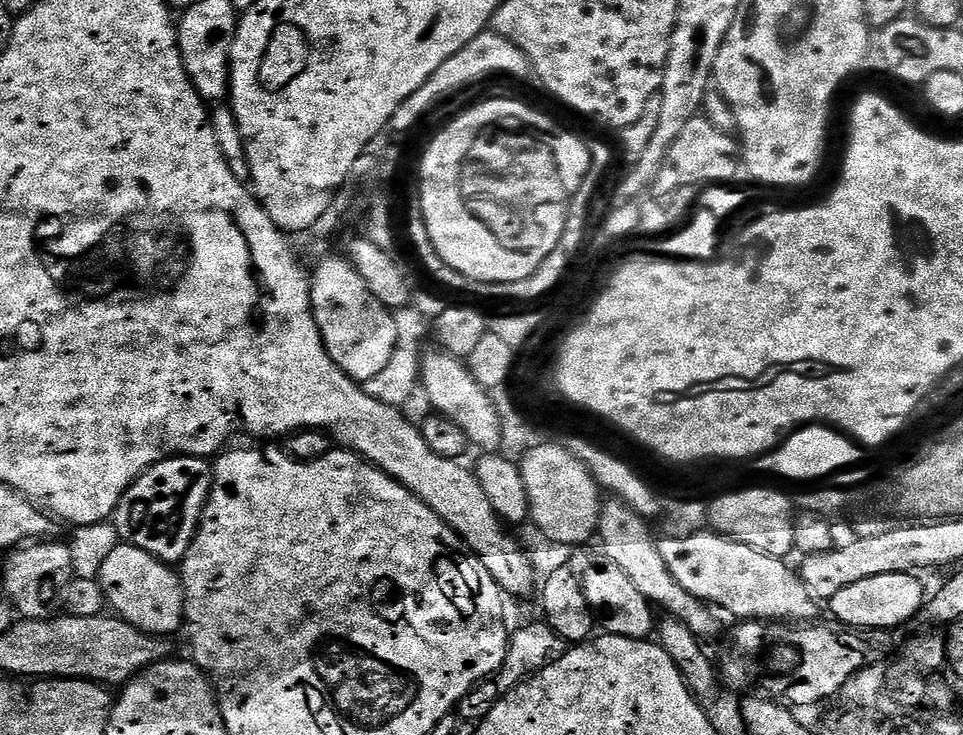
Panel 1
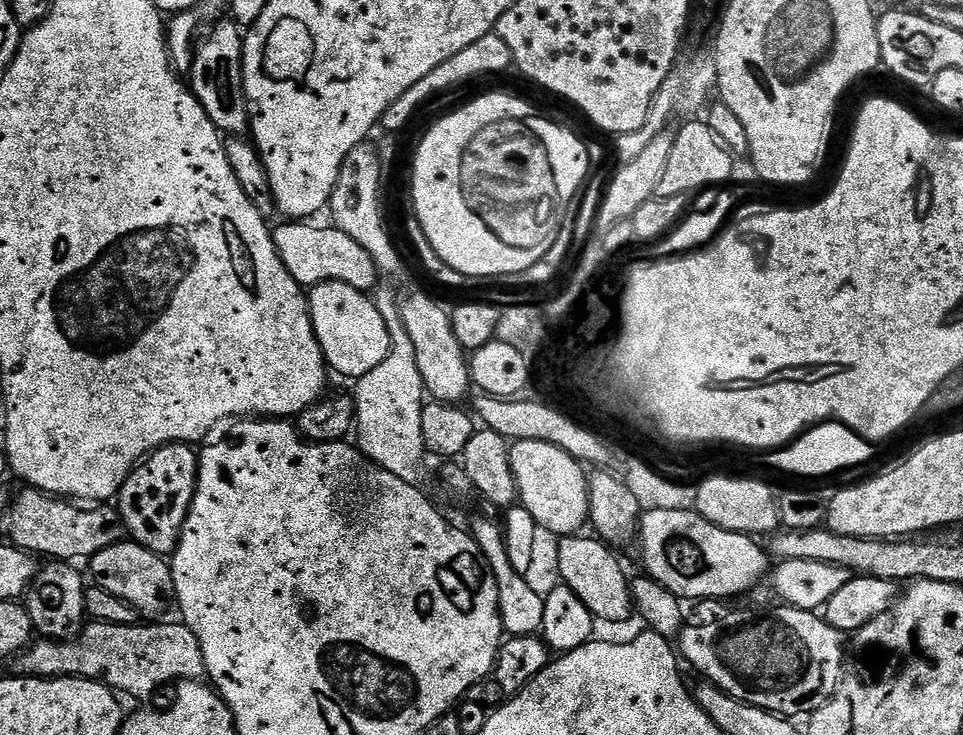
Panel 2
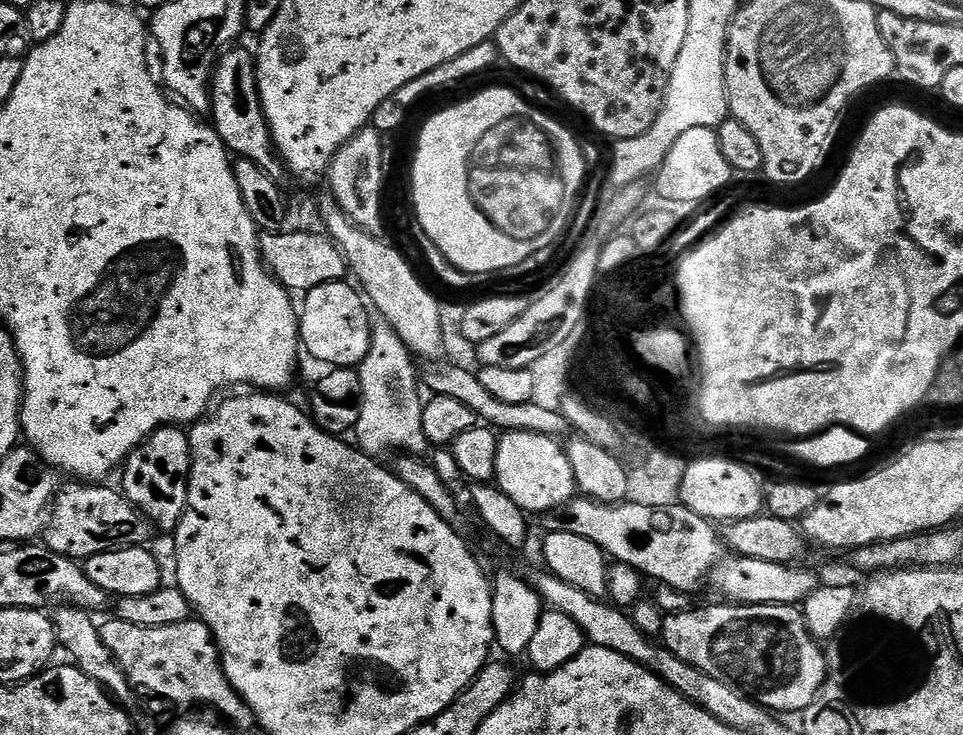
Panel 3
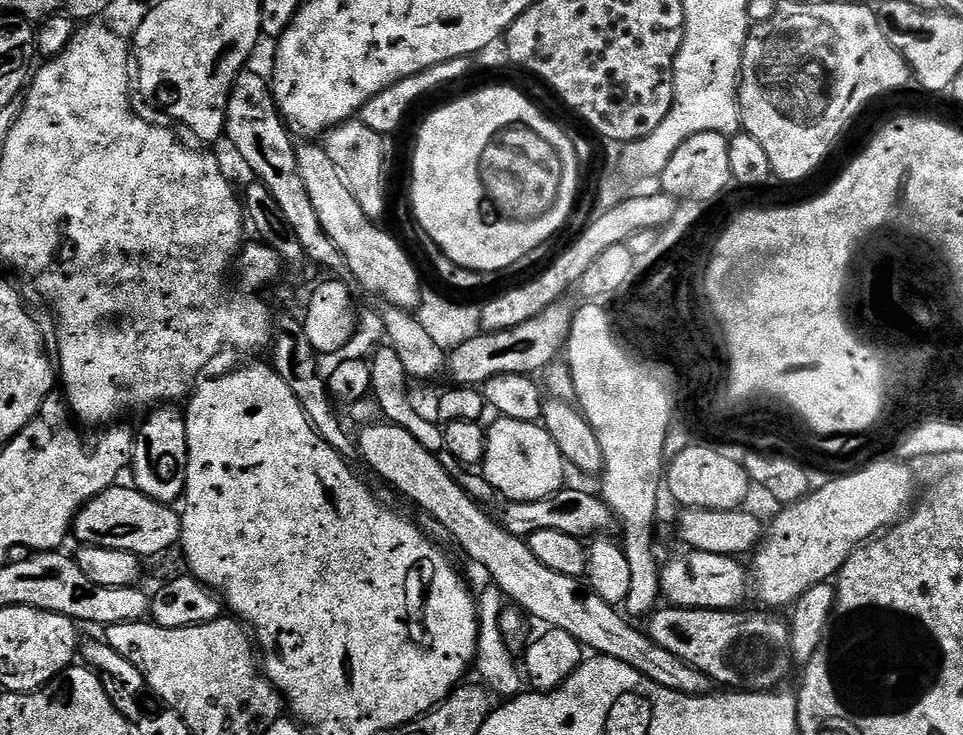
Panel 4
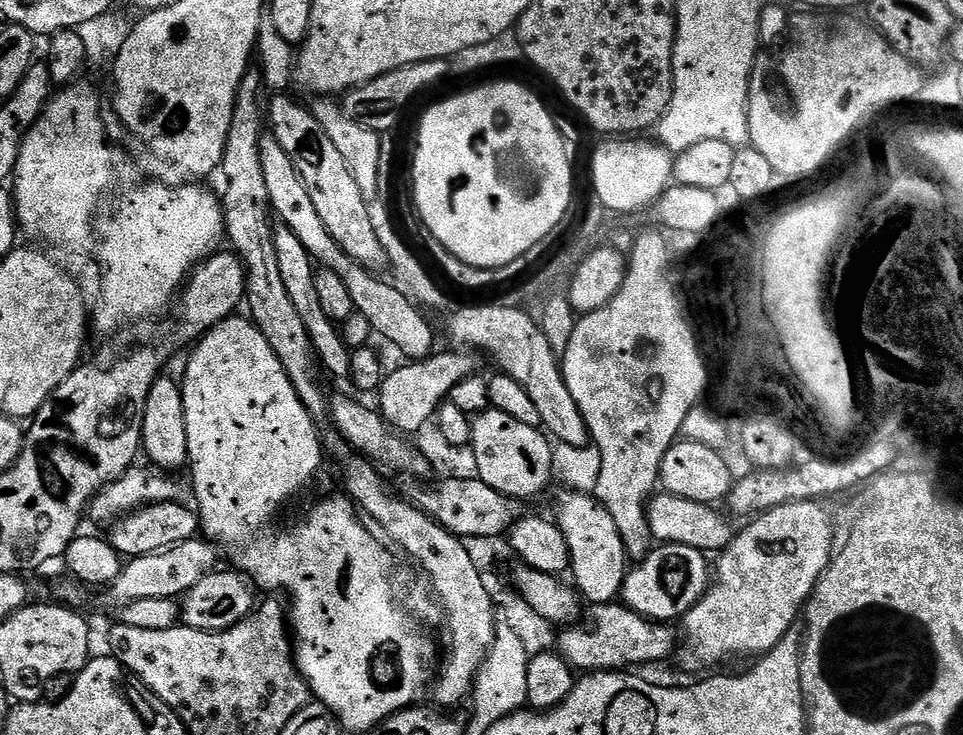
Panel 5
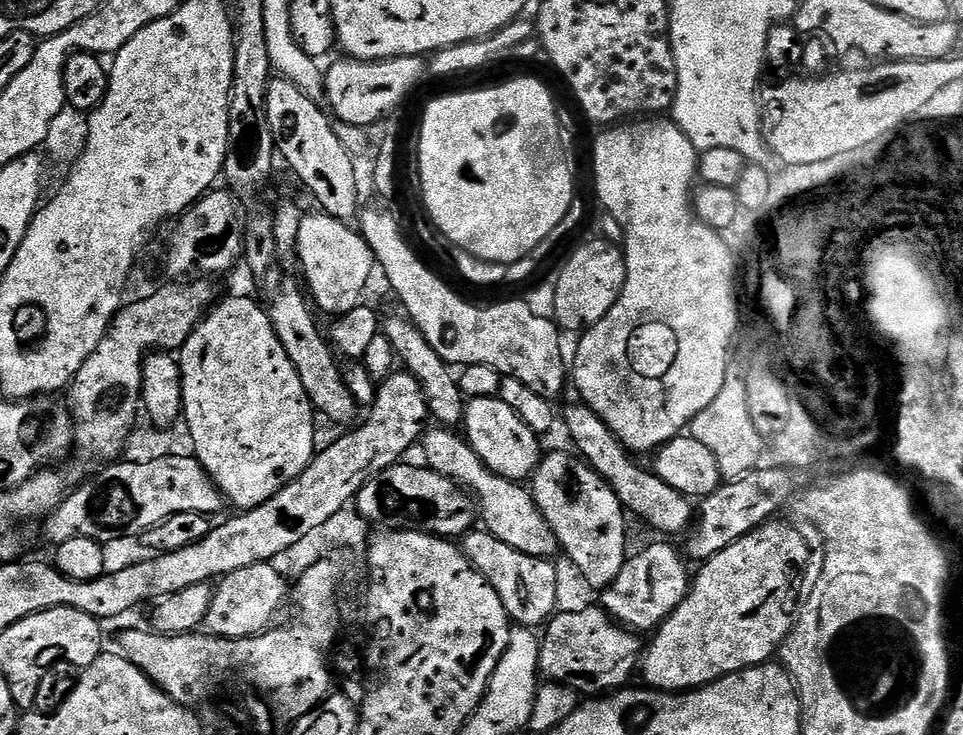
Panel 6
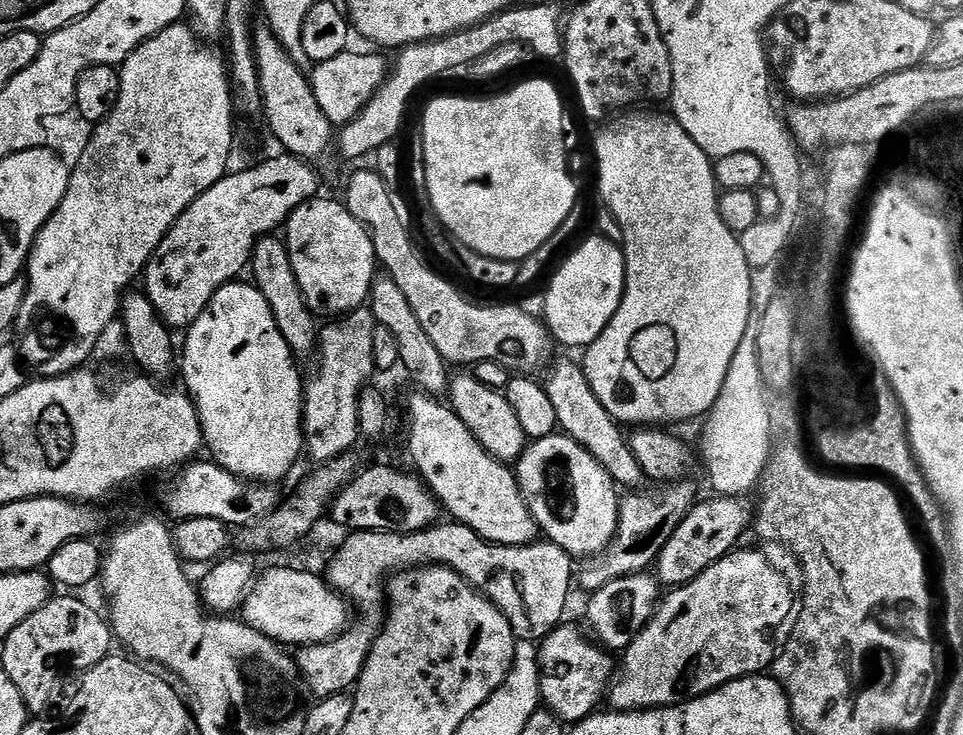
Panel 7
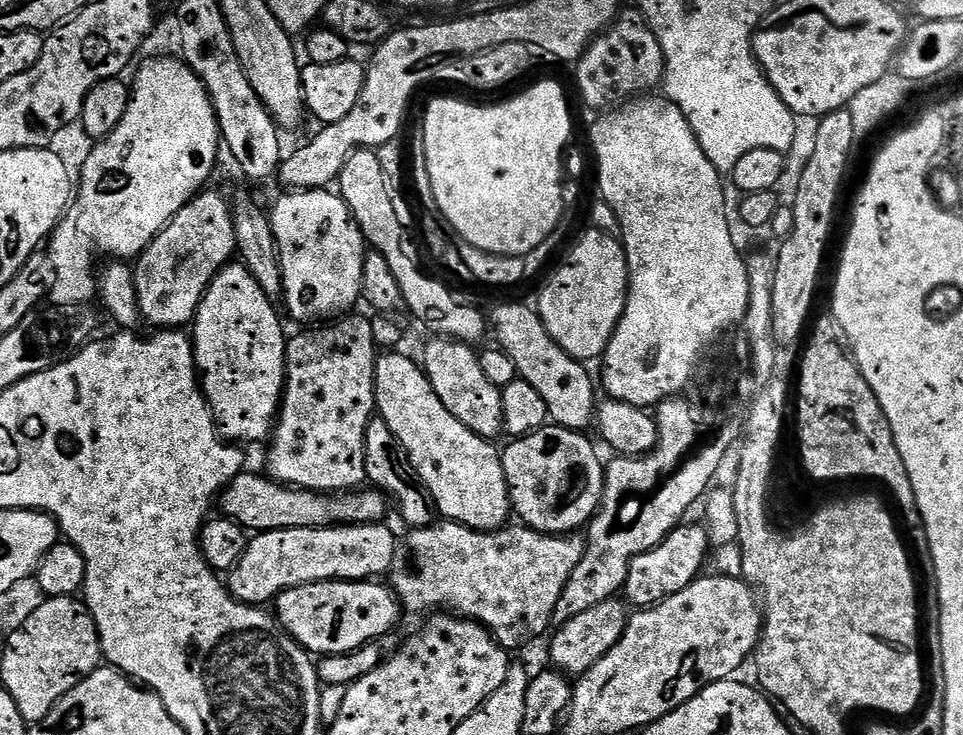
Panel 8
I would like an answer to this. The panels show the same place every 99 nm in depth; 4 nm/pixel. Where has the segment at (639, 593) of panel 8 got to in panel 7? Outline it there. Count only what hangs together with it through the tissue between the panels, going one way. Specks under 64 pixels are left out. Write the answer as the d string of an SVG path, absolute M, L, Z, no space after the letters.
M710 496L710 499L701 499L693 505L691 511L684 516L682 522L675 528L674 534L666 542L663 550L656 555L656 563L654 565L654 575L661 585L668 588L680 587L688 584L698 574L704 572L713 565L714 562L722 559L733 551L735 544L742 536L744 530L752 522L752 508L747 504L747 499L735 496Z

